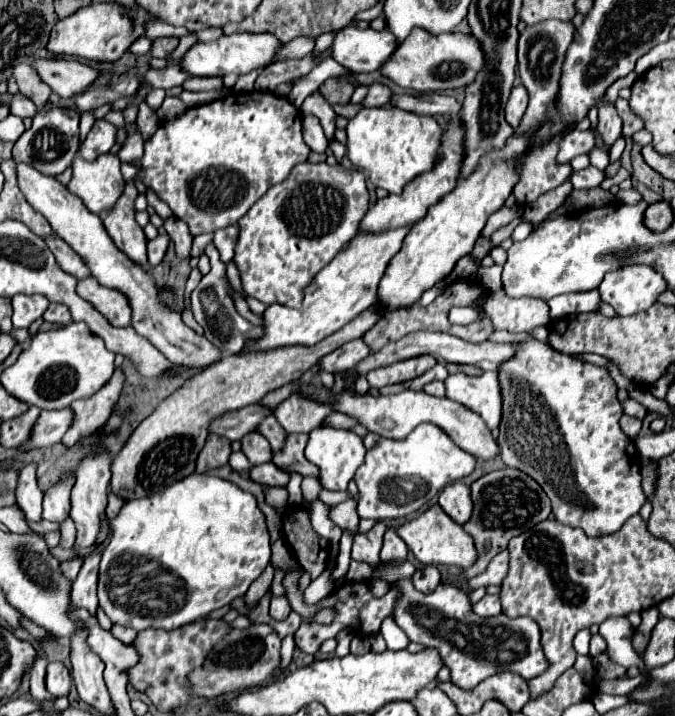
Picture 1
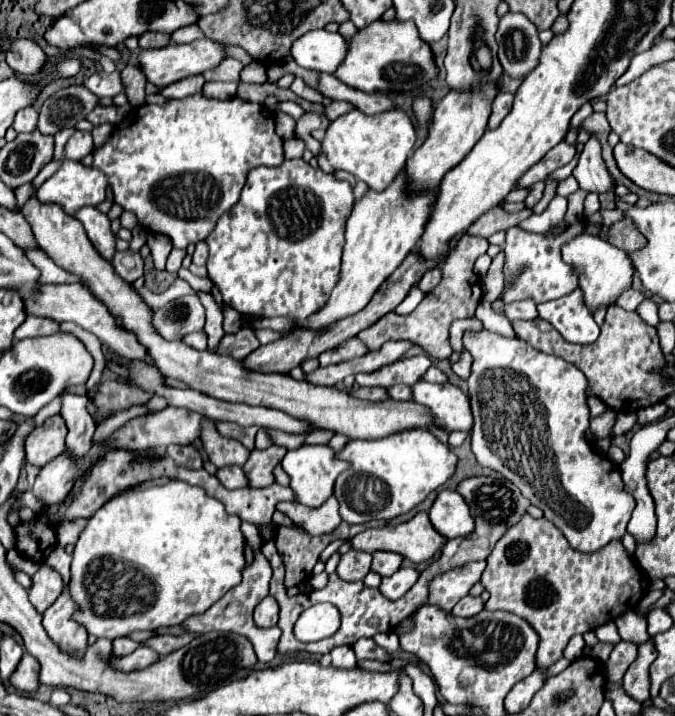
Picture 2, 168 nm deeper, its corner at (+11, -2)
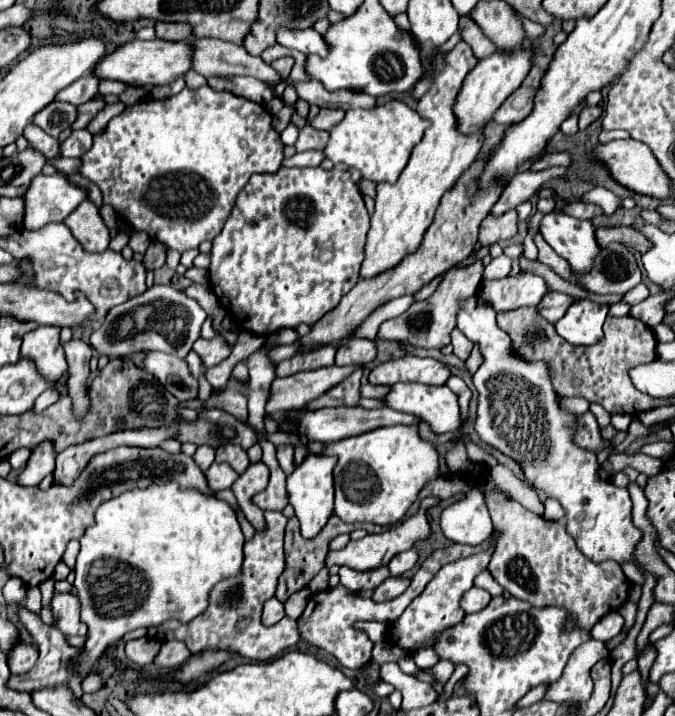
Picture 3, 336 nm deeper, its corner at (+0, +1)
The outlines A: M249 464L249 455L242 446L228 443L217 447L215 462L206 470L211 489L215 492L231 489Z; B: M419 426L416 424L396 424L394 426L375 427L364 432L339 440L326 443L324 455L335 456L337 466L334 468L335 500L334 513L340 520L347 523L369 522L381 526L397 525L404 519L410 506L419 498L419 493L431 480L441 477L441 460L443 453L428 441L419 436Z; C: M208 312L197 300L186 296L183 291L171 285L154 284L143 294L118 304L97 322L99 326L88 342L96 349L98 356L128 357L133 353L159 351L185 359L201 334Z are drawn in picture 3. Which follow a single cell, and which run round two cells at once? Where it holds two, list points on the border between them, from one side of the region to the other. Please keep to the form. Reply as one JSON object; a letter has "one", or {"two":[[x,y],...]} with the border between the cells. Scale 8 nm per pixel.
{"A":{"two":[[215,462],[226,462],[240,474]]},"B":"one","C":"one"}

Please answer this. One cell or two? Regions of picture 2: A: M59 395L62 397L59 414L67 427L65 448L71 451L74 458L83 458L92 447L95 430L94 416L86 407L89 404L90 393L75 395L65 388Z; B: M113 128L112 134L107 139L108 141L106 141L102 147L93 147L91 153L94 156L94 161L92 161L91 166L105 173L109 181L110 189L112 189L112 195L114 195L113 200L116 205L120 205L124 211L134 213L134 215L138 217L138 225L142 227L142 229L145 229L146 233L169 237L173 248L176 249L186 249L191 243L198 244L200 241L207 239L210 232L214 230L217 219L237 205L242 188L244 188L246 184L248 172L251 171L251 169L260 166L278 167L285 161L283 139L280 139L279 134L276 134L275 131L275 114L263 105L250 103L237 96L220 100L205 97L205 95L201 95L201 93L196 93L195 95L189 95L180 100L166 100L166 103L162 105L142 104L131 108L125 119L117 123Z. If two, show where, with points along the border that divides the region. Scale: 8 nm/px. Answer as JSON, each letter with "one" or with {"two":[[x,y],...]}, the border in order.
{"A":"one","B":"one"}

